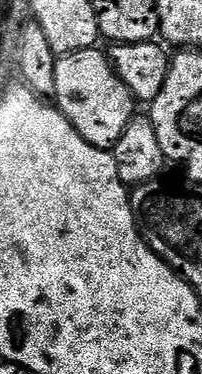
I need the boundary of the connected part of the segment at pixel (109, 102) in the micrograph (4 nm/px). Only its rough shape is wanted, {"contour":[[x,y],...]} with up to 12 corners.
{"contour":[[97,47],[55,59],[56,106],[113,149],[136,101]]}

